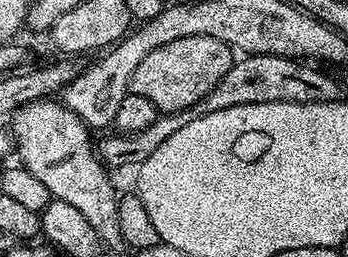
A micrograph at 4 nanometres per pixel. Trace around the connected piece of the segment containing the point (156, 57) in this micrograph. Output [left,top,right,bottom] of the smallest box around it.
[130,36,233,114]

